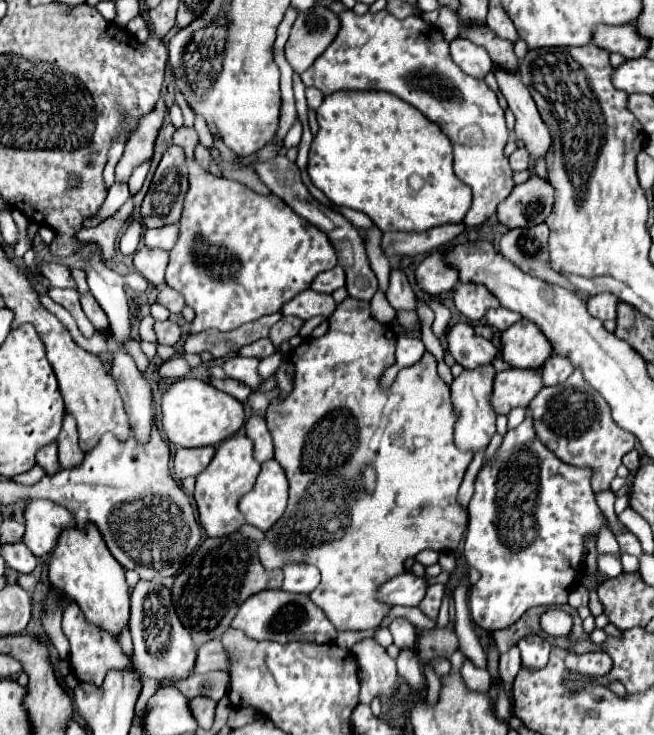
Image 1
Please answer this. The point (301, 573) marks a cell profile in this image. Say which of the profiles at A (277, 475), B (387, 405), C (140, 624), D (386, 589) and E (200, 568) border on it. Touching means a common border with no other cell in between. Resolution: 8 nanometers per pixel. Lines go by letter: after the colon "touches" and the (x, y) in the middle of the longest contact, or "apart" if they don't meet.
A: apart
B: touches (309, 564)
C: apart
D: apart
E: touches (283, 578)

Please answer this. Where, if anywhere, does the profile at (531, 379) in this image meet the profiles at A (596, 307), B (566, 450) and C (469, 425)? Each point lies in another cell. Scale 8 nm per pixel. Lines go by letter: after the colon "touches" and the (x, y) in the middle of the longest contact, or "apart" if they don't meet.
A: apart
B: touches (534, 396)
C: touches (489, 395)

